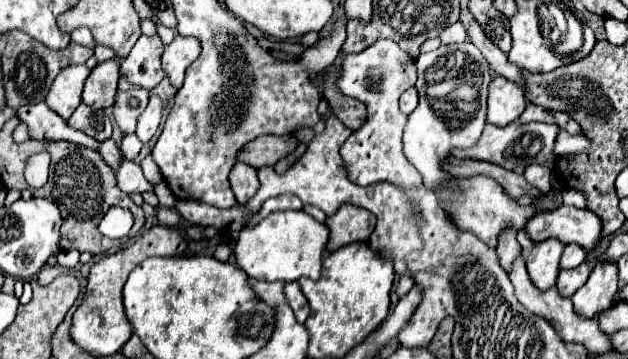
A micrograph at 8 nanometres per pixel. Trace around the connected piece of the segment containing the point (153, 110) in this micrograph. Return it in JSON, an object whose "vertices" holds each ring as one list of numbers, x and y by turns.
{"vertices":[[151,96,149,104,147,104,147,108,143,112,143,116,139,118,137,132,135,132,141,142,149,142,153,138,153,134,159,128,159,122,161,122,161,112,163,112,161,98,159,96]]}

